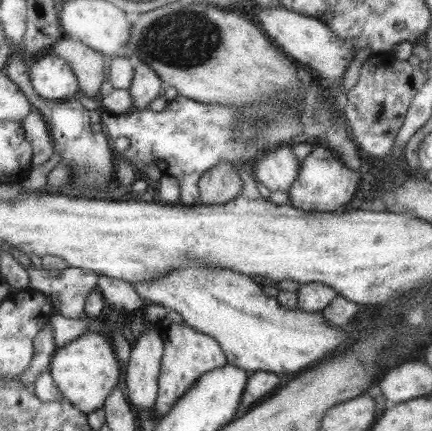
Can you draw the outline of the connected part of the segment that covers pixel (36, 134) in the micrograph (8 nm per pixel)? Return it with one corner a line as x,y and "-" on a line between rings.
32,109
22,121
28,142
32,145
33,157
31,166
42,166
54,154
54,139
50,127
38,109

